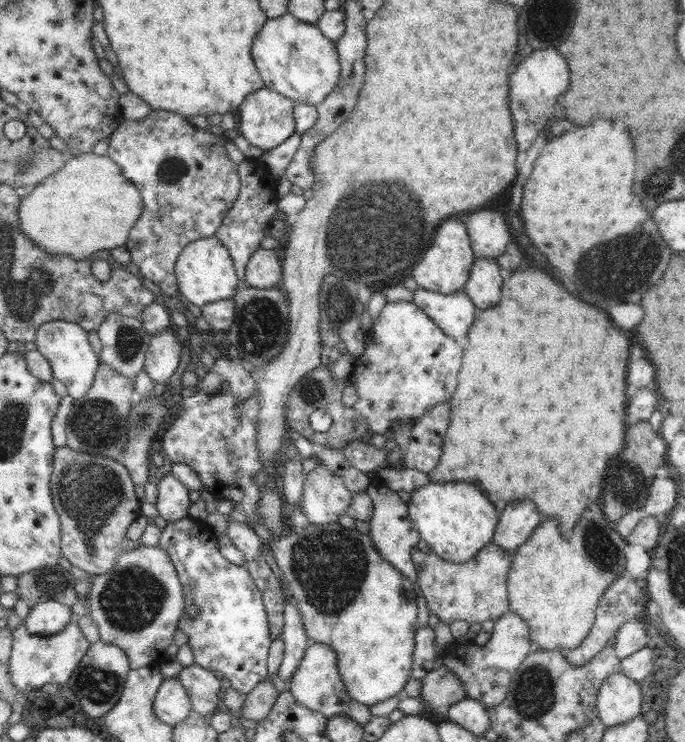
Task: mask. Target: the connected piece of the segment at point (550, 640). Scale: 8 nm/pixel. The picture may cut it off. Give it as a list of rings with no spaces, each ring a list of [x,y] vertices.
[[[586,509],[578,524],[568,531],[560,531],[560,519],[550,518],[511,555],[507,577],[510,612],[518,614],[530,628],[530,644],[533,650],[573,649],[588,636],[595,623],[598,603],[606,588],[624,572],[625,546],[627,542],[614,530],[614,522],[603,510]]]

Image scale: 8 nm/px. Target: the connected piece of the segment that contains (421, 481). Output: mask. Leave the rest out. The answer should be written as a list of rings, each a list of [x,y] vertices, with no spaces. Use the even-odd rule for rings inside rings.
[[[409,465],[378,468],[378,471],[374,472],[374,477],[381,478],[392,491],[404,490],[409,493],[430,482],[428,473],[420,472]]]

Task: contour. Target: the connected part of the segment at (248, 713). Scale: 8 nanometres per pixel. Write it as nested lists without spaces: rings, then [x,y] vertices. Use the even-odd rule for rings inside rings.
[[[267,678],[265,681],[259,682],[250,693],[246,694],[244,707],[240,713],[244,718],[256,722],[264,720],[272,711],[278,696],[278,690],[274,683],[270,678]]]

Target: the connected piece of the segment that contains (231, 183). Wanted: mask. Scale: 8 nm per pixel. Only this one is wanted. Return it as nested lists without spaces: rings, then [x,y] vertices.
[[[153,110],[141,120],[124,119],[109,140],[106,156],[120,165],[124,176],[138,187],[142,195],[142,215],[130,230],[129,240],[124,245],[142,276],[156,283],[166,295],[177,297],[175,264],[181,250],[196,239],[214,237],[238,198],[240,177],[237,164],[230,160],[225,148],[230,140],[218,130],[201,129],[188,119],[166,110]]]

